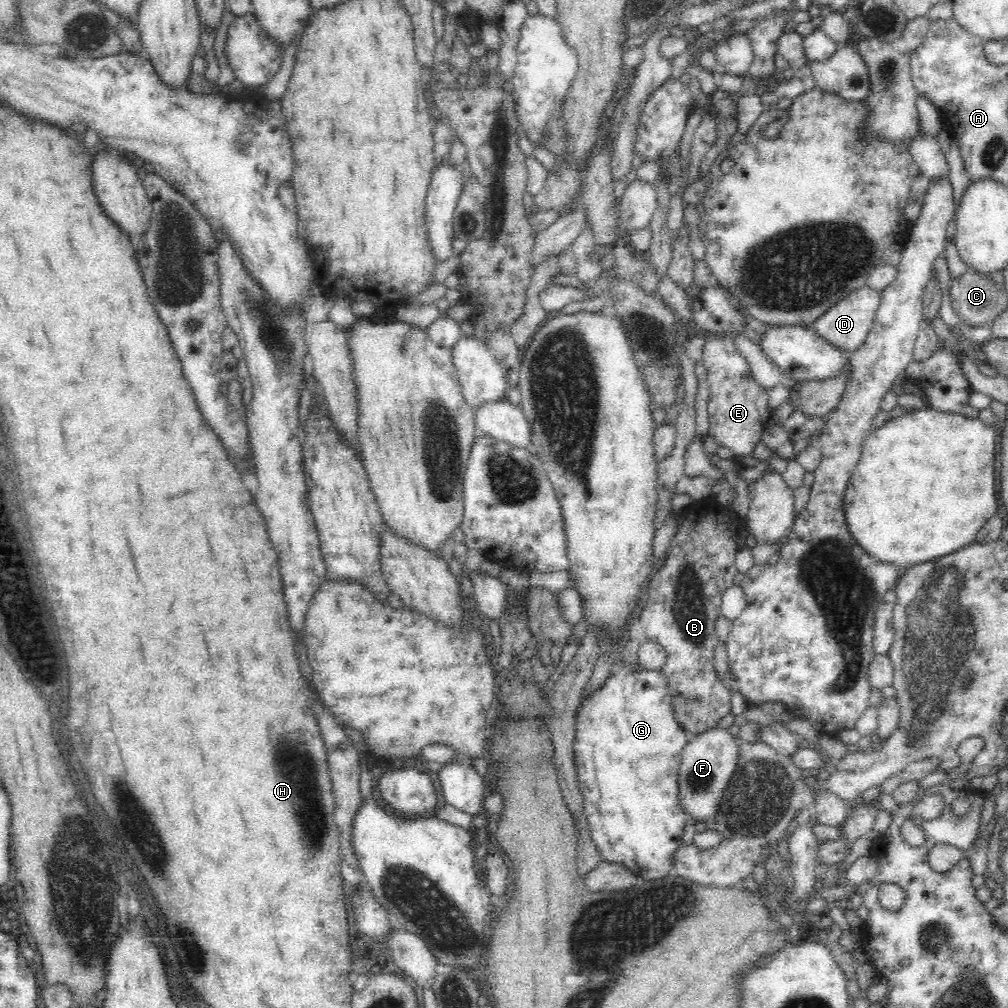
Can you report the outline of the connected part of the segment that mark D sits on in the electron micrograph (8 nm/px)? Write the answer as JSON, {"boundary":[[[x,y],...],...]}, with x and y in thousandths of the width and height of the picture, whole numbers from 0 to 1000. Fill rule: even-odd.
{"boundary":[[[861,284],[846,288],[838,296],[823,304],[813,315],[808,317],[806,325],[821,340],[835,348],[848,348],[857,341],[865,325],[869,309],[874,299],[874,289],[869,289]]]}

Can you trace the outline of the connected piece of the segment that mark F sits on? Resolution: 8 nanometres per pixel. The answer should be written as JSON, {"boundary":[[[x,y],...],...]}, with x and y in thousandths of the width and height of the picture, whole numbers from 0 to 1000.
{"boundary":[[[708,721],[691,729],[677,744],[672,768],[674,797],[687,813],[707,813],[711,808],[716,786],[719,786],[731,760],[733,736],[728,734],[726,727],[722,723]]]}

